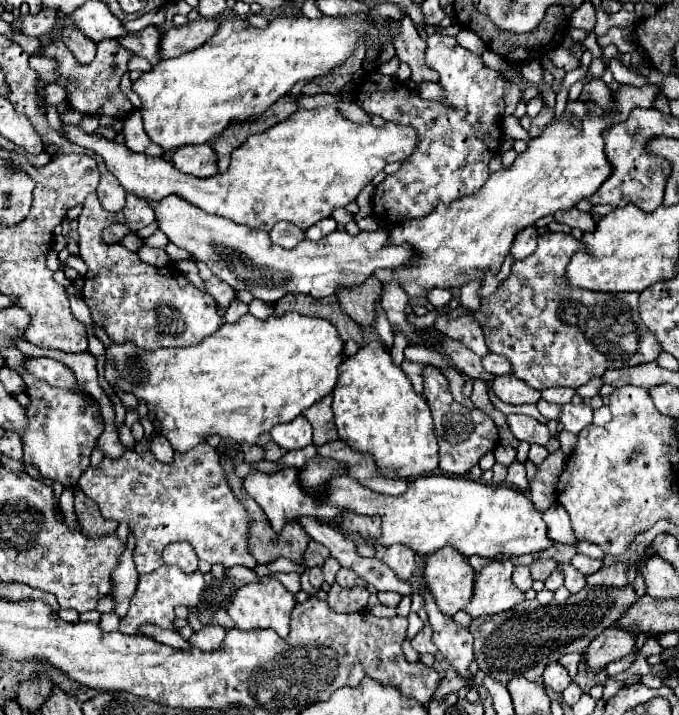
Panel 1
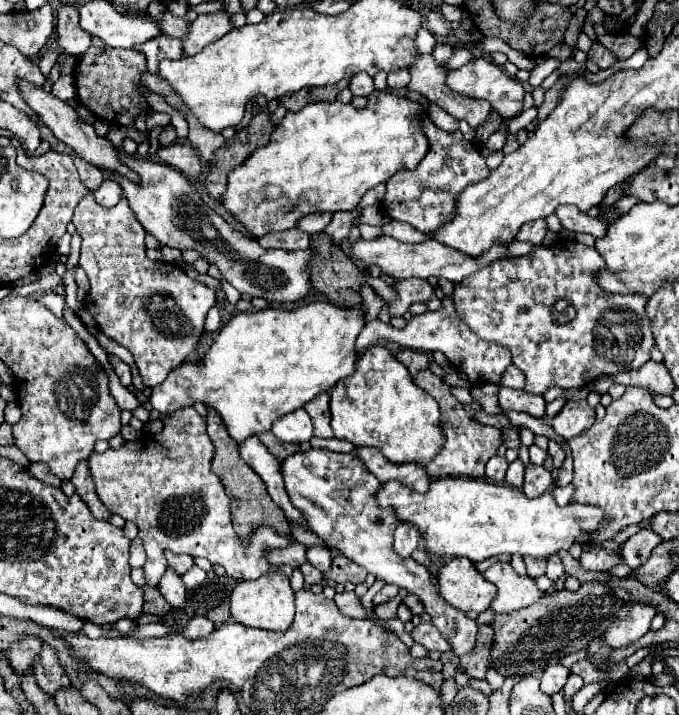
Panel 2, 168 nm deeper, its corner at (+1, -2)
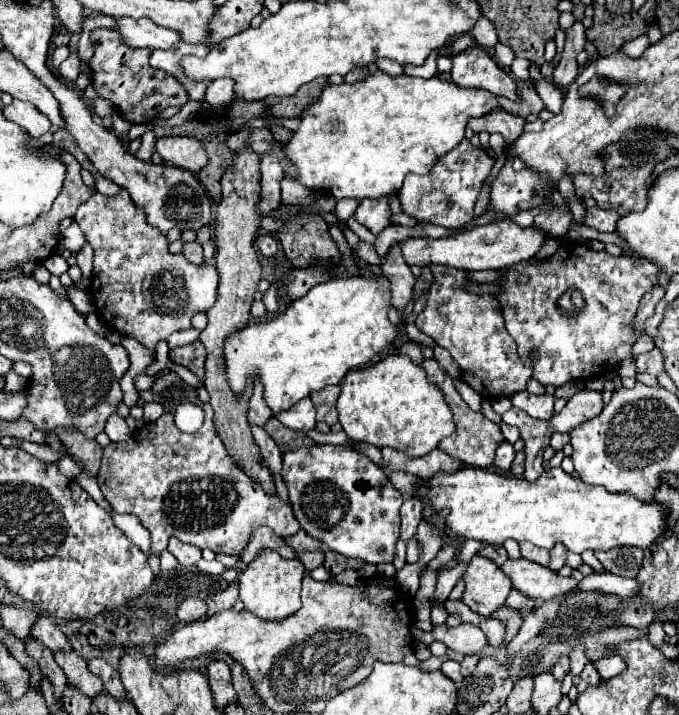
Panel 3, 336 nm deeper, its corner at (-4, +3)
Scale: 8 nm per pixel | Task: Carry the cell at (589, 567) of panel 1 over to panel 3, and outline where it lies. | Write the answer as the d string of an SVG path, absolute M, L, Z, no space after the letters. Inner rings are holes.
M612 548L608 552L596 552L596 558L608 572L622 578L636 578L644 552L640 548Z

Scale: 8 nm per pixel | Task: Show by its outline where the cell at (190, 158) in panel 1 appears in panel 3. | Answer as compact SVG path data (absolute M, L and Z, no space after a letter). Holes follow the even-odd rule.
M164 136L156 140L156 152L162 156L166 164L180 166L198 174L202 166L206 166L208 158L202 144L190 136Z

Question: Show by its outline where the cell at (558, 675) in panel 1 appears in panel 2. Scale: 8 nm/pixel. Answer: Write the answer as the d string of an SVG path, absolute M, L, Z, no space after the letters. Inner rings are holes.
M549 665L541 677L541 691L547 695L559 693L569 677L569 669L563 665Z

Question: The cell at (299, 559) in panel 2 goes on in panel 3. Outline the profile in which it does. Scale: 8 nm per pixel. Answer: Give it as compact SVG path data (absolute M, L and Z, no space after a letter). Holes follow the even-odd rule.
M260 528L260 530L254 530L254 534L252 534L252 538L250 538L250 542L248 542L248 546L246 546L246 550L244 550L240 562L248 564L248 562L252 562L254 558L258 558L264 550L276 550L276 552L282 554L284 558L296 558L296 556L298 556L298 552L296 552L294 548L290 548L290 546L288 546L280 536L276 536L272 530Z

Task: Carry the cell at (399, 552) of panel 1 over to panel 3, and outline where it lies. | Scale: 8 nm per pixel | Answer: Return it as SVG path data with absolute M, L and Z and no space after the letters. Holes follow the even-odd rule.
M406 498L404 504L402 504L402 508L400 508L400 514L402 514L400 538L404 542L408 542L410 538L416 536L418 524L422 520L422 506L420 506L420 502L416 502L416 498Z

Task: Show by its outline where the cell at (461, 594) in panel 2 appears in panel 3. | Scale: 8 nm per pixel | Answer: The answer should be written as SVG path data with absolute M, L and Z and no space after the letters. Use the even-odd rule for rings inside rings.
M478 554L468 562L462 578L462 602L480 616L490 616L494 610L498 610L512 590L510 578L506 578L506 574L494 562Z

